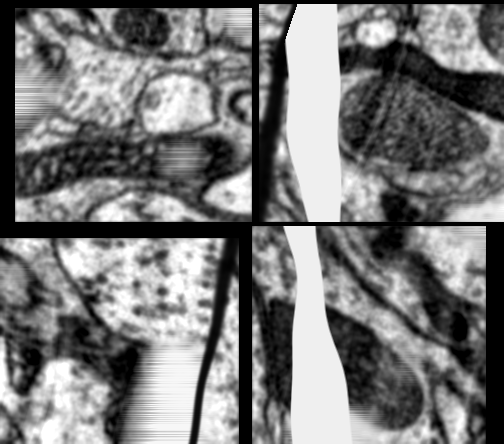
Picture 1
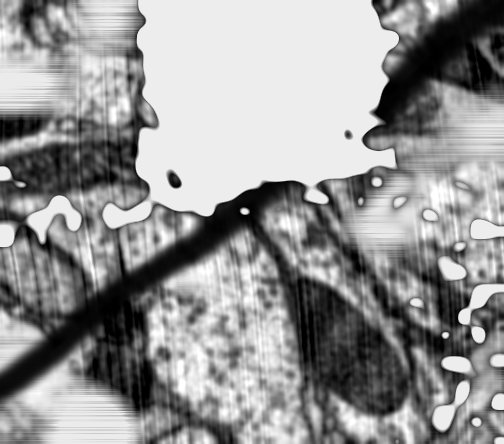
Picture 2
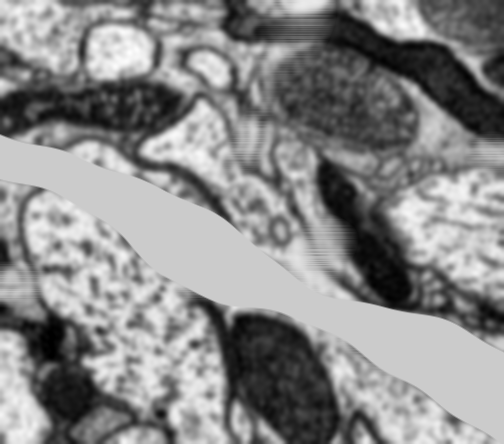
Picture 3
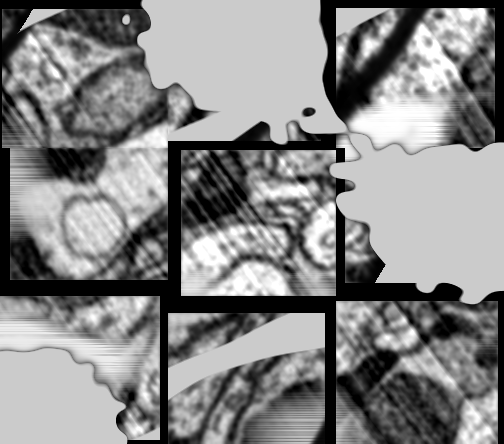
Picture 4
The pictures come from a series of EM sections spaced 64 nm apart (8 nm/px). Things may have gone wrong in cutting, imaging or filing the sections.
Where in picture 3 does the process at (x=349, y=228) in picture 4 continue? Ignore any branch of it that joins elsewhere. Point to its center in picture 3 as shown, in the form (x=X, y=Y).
(x=112, y=52)

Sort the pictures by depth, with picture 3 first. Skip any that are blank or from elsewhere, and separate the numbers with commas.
3, 1, 2, 4

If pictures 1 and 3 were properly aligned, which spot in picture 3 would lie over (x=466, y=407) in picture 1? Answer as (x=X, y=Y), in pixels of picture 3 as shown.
(x=374, y=431)

